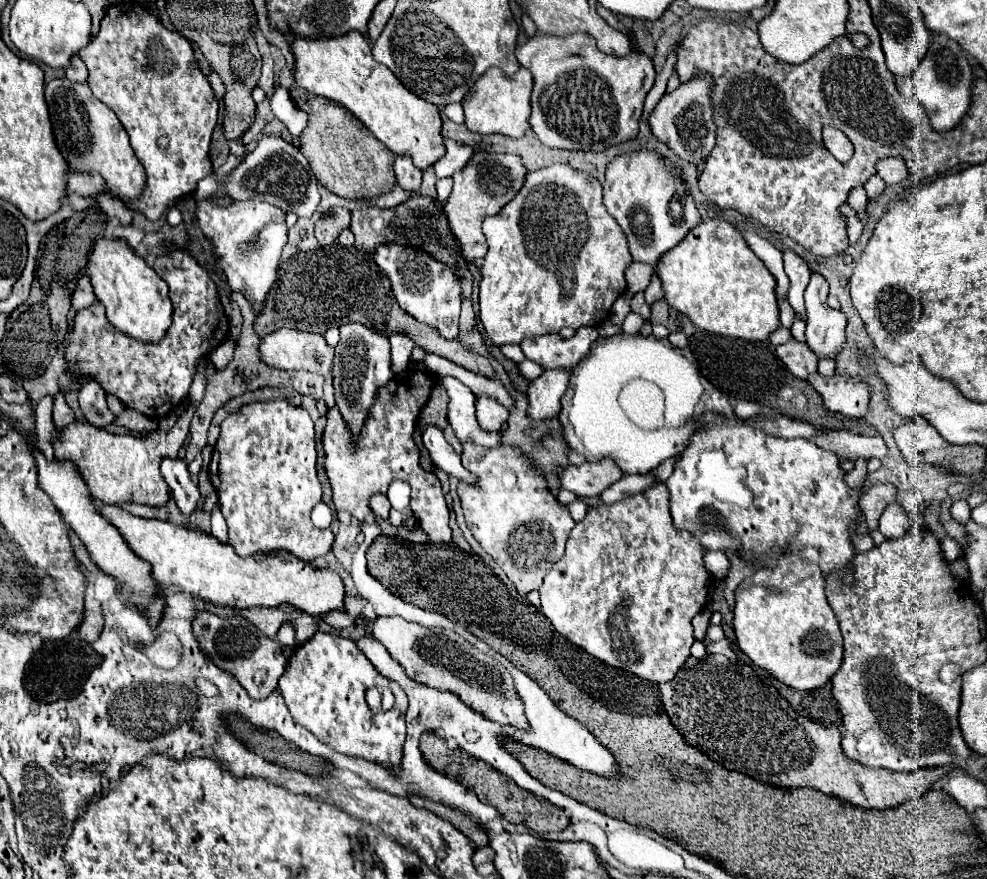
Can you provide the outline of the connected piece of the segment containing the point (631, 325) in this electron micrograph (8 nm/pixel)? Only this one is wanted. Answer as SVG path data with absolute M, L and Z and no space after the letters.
M628 312L622 322L622 330L624 330L624 334L636 334L642 328L642 324L644 324L644 318L640 314Z

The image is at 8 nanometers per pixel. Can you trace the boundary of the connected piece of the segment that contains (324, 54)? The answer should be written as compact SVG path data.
M348 32L340 38L296 38L292 42L292 52L296 56L296 82L308 92L348 108L382 144L386 144L388 150L410 156L418 170L426 170L444 156L446 148L444 138L440 136L440 110L408 92L408 88L404 88L384 64L378 64L372 58L366 36L360 32Z

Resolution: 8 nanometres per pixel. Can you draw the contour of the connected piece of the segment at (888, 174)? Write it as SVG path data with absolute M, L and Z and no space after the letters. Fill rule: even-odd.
M886 158L886 160L880 160L876 164L878 168L878 176L888 184L888 186L894 186L894 184L900 184L908 178L908 168L904 166L904 160L902 158Z

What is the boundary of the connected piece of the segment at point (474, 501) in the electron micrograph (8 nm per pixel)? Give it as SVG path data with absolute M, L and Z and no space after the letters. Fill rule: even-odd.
M462 442L460 458L464 468L478 476L476 484L458 484L458 498L472 536L516 584L520 596L538 590L548 568L562 558L568 534L576 524L568 508L550 494L542 472L516 446L488 450L474 442Z

